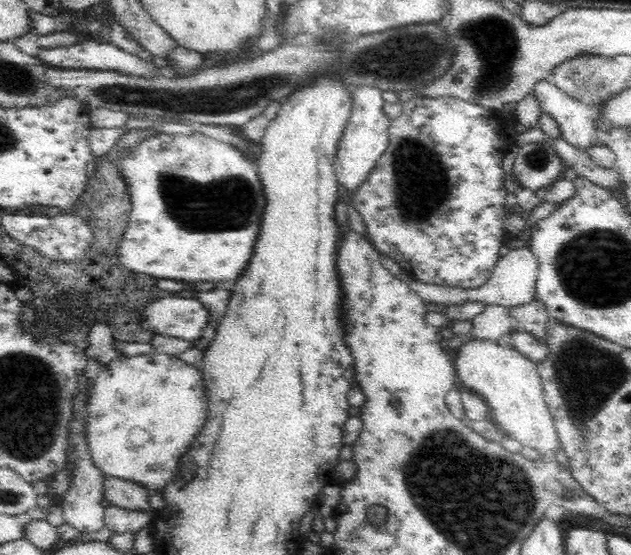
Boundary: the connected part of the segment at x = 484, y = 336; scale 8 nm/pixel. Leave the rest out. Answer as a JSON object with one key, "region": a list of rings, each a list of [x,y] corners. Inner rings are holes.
{"region":[[[486,304],[484,312],[480,312],[476,318],[472,318],[472,339],[491,340],[497,342],[502,336],[514,332],[512,326],[513,317],[508,308]]]}

